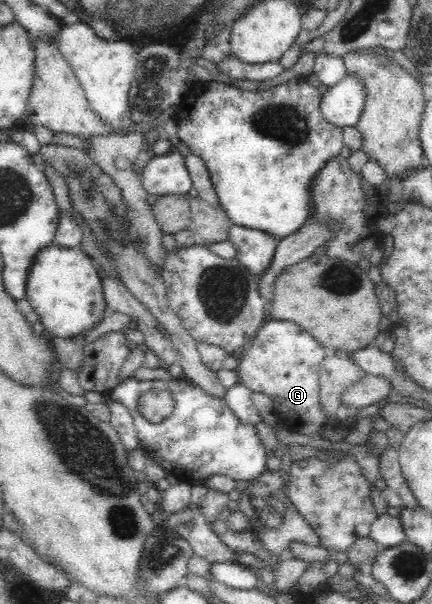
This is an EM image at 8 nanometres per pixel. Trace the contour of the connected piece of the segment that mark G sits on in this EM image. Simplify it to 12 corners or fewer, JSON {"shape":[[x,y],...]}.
{"shape":[[268,318],[235,369],[286,429],[352,428],[322,409],[328,350]]}

